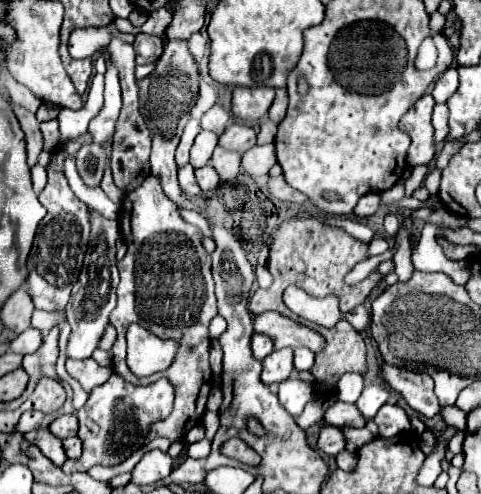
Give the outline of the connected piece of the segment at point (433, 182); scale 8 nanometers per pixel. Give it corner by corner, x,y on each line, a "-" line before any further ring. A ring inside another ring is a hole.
432,169
424,181
424,187
430,191
430,195
436,195
438,193
438,187
440,187
440,175
442,171
440,169

